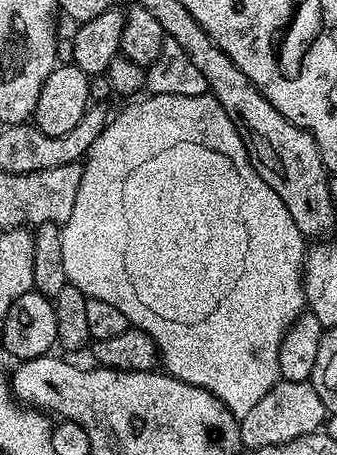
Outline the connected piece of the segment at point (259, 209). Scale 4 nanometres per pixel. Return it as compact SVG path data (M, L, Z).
M210 92L200 95L153 95L143 96L129 102L127 109L111 116L106 129L92 143L92 147L84 158L80 187L76 191L76 207L72 207L72 215L61 226L62 246L64 247L64 271L69 284L74 285L85 297L104 299L104 303L112 303L130 320L131 326L144 331L158 346L160 365L172 377L201 385L208 390L232 415L241 419L272 391L274 384L280 379L280 343L282 336L290 330L290 325L306 309L306 296L302 286L302 262L306 259L307 238L296 227L292 215L288 215L288 207L284 207L284 199L260 179L251 150L242 142L243 134L237 125L216 103Z

